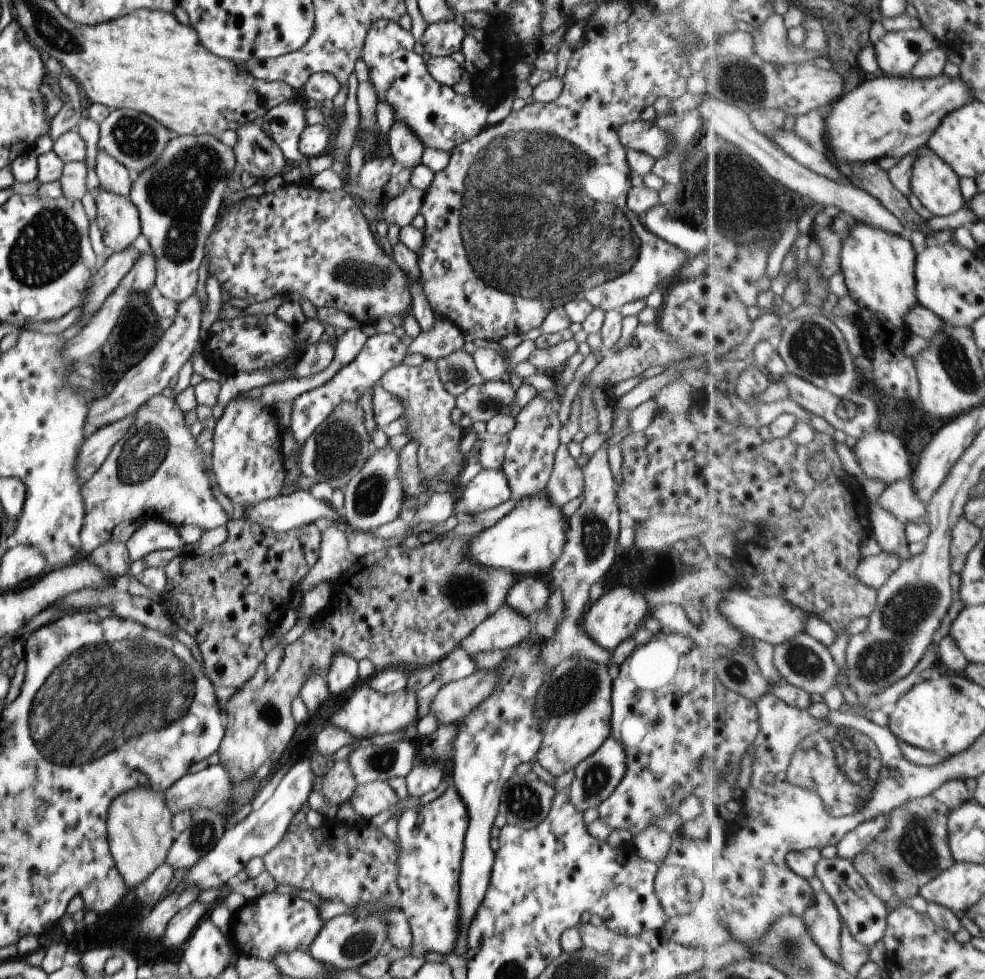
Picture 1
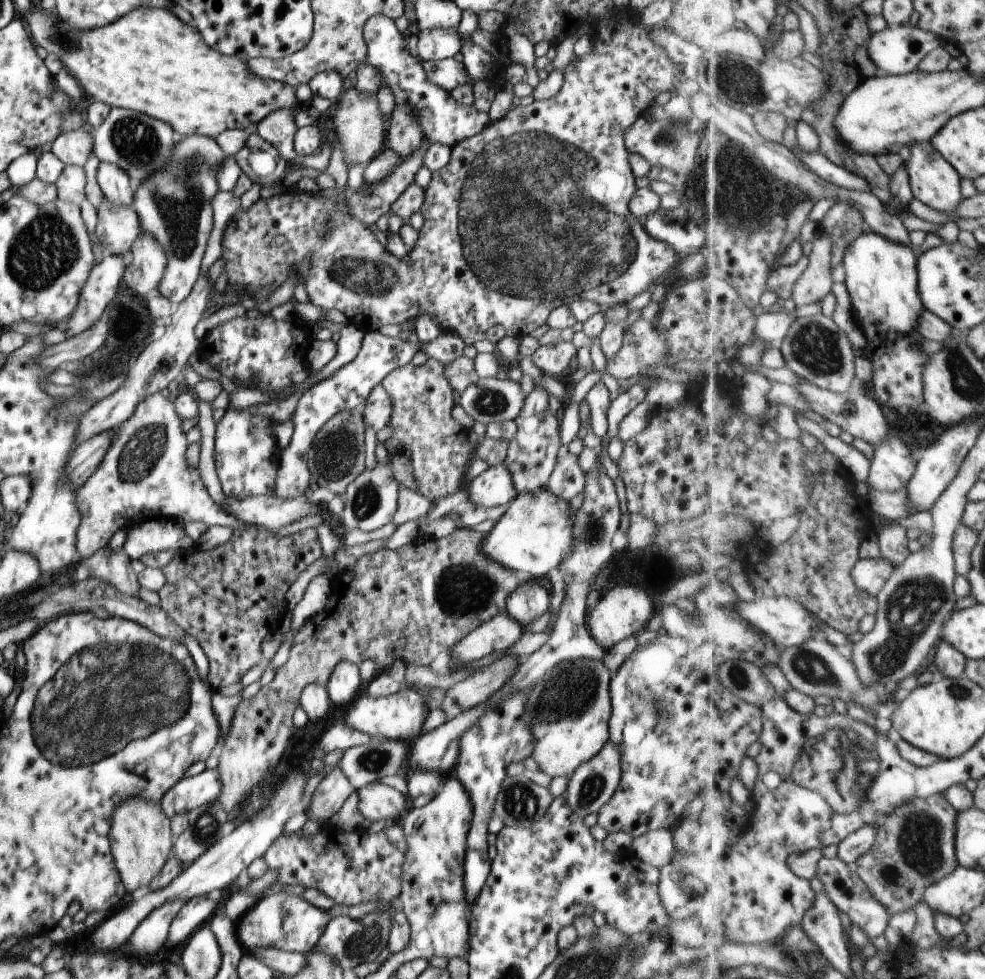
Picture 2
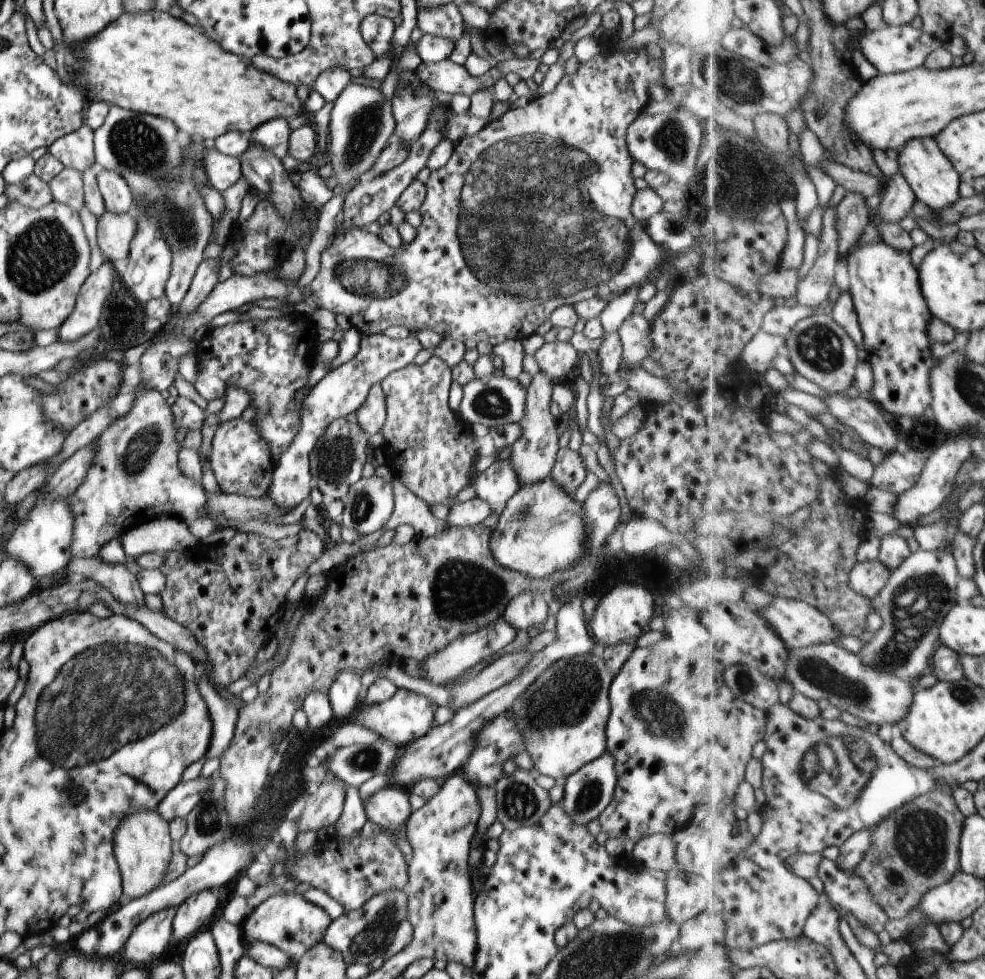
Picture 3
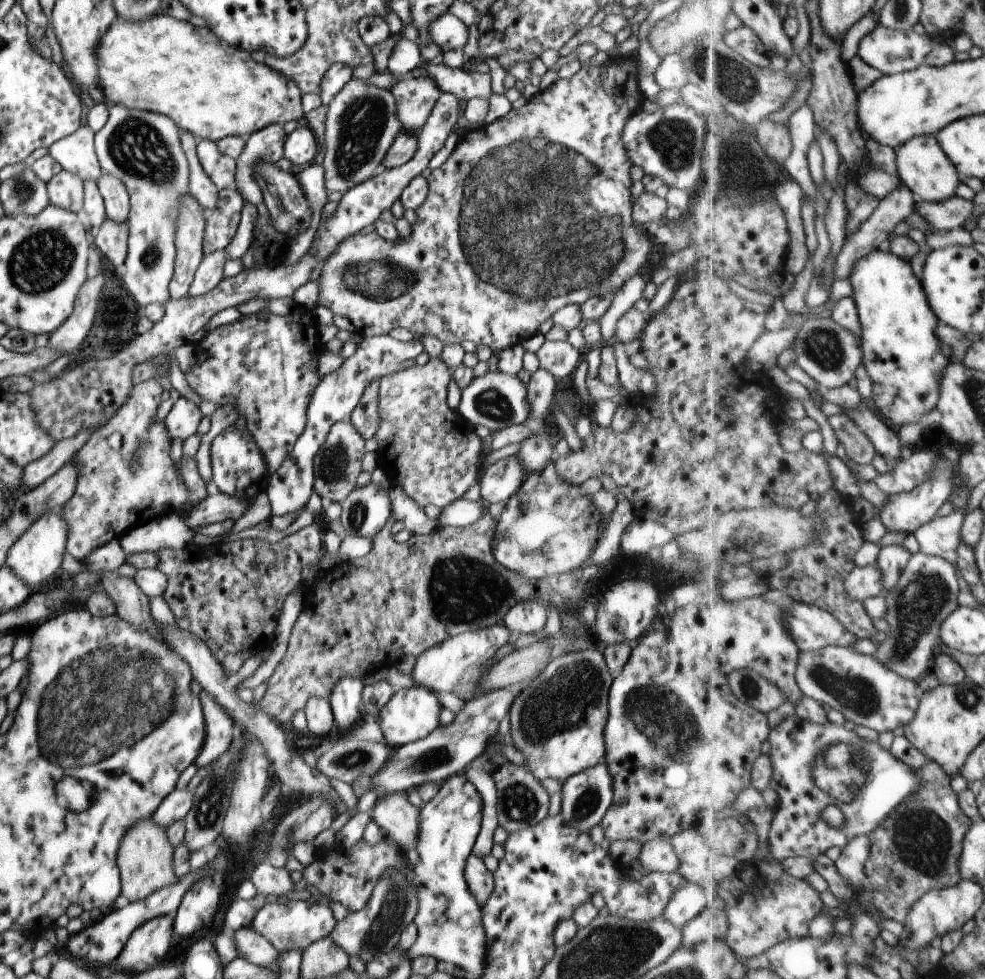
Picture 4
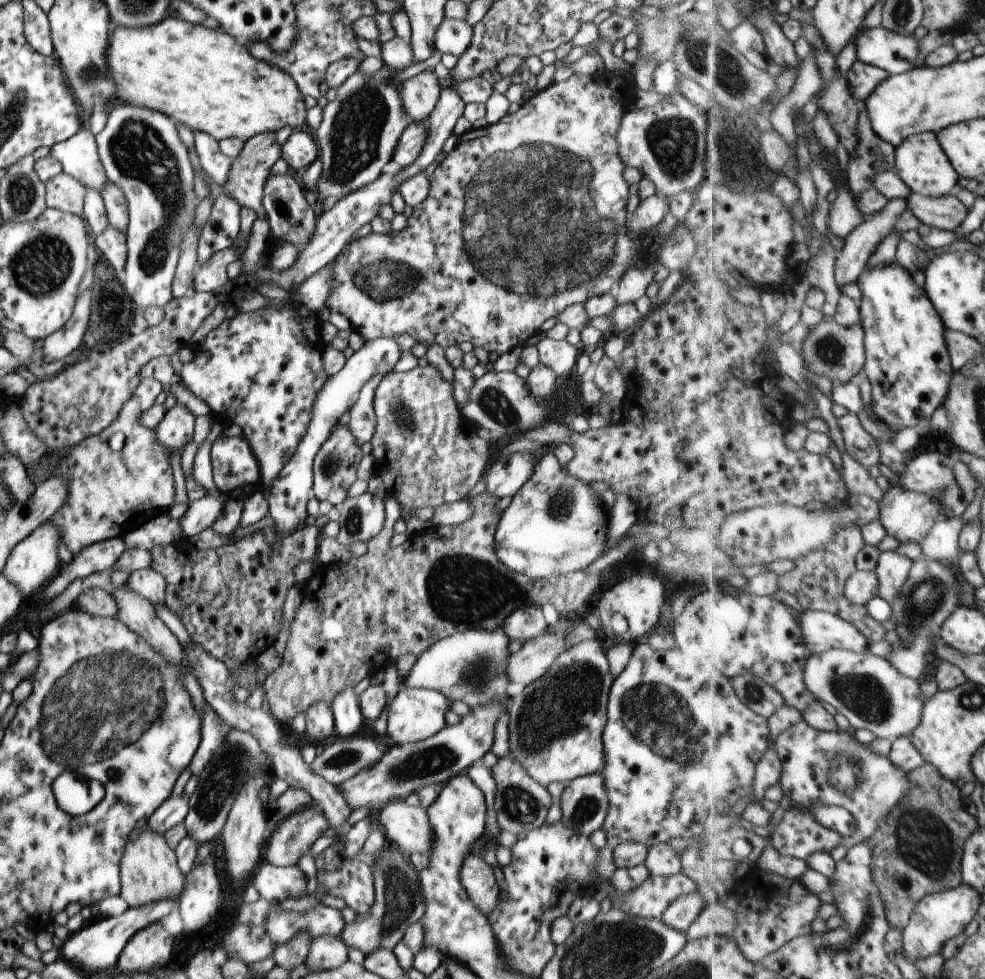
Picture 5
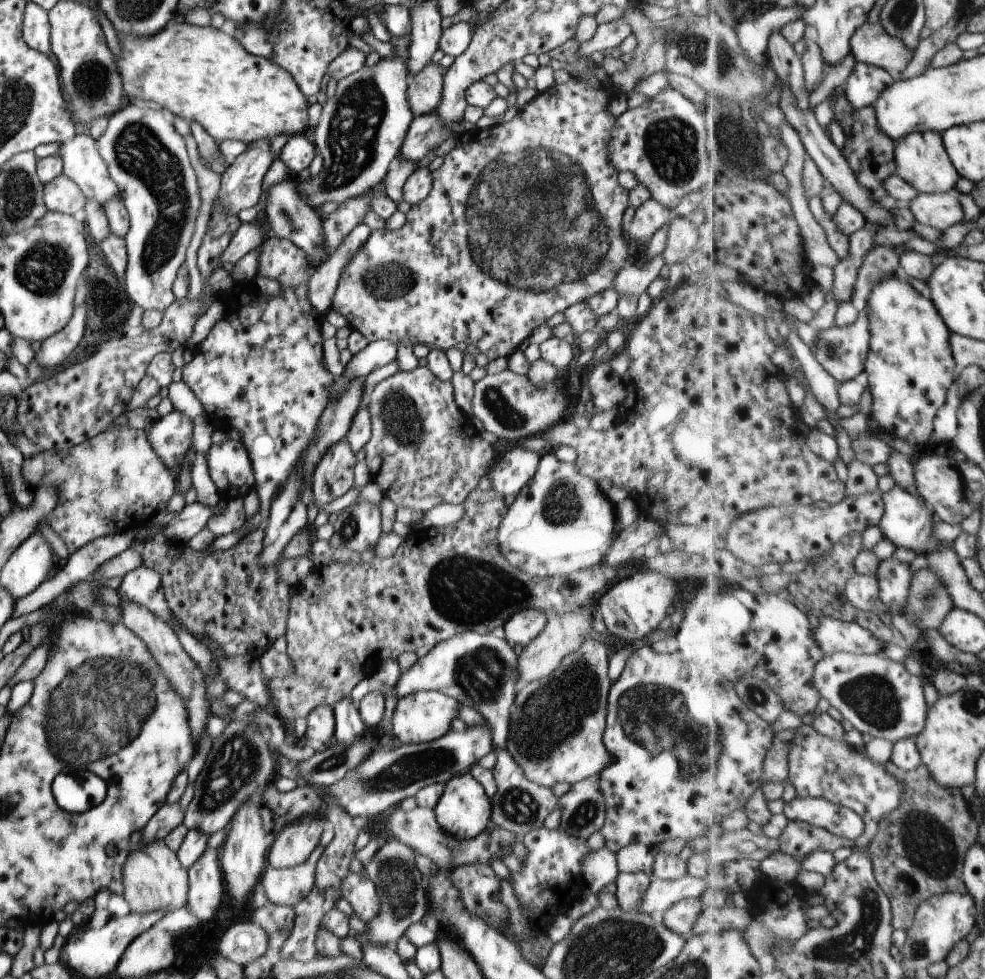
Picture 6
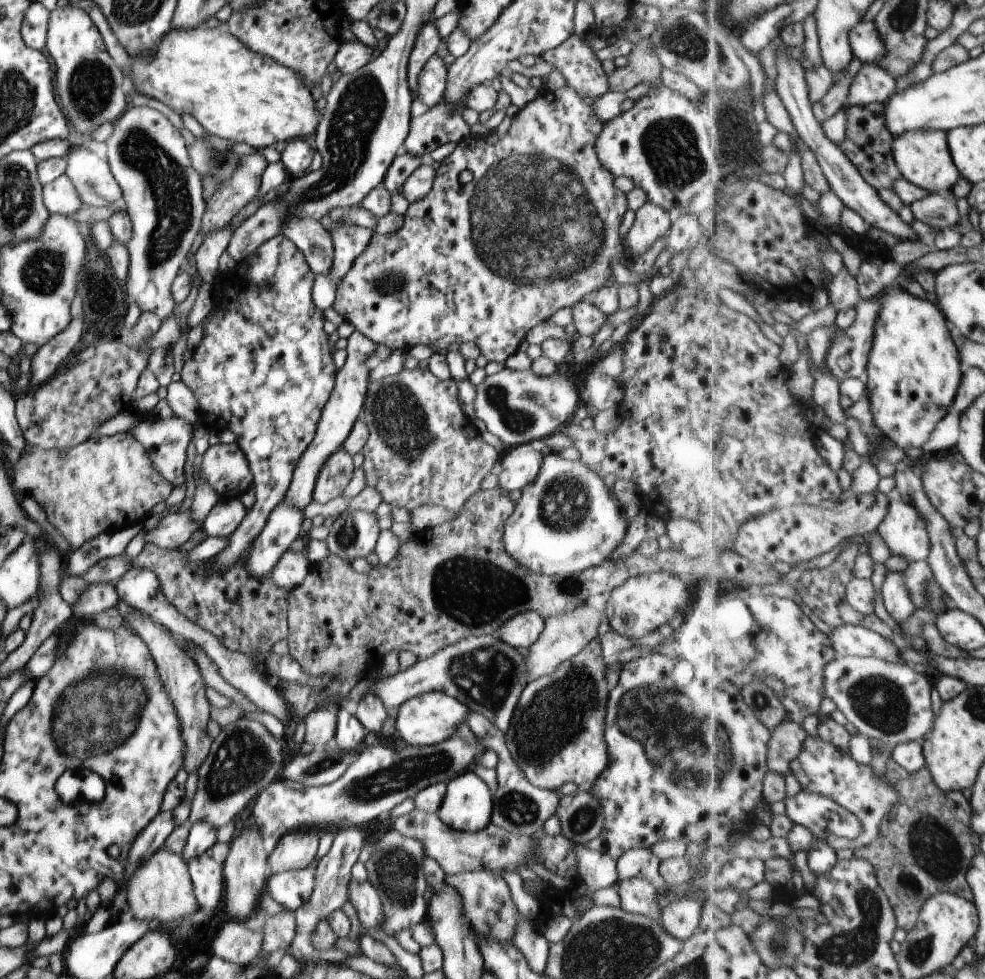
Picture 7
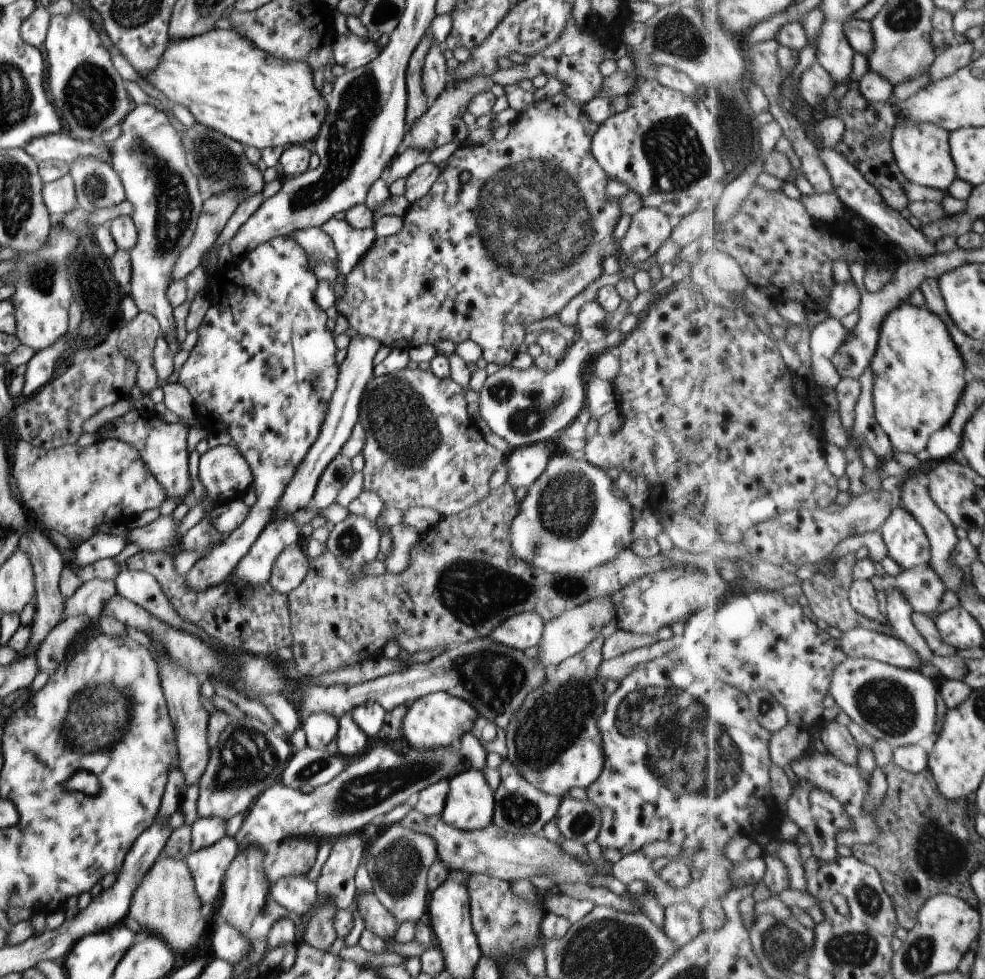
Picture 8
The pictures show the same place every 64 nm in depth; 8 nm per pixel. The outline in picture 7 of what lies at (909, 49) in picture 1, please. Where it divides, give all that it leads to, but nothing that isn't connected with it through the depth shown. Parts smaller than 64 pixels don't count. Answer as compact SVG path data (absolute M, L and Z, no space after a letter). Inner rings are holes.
M875 21L859 22L850 34L854 56L865 63L875 63L887 56L887 46L875 26Z

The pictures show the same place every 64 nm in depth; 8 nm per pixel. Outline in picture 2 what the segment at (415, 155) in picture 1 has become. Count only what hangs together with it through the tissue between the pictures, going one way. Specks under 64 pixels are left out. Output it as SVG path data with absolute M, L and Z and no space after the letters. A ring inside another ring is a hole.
M407 104L393 106L386 137L387 146L399 156L399 163L419 148L423 132L419 128L415 112Z

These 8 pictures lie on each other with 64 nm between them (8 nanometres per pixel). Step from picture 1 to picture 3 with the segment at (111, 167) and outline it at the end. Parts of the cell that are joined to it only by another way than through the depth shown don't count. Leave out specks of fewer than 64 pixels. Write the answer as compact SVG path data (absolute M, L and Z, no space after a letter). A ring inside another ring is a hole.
M97 169L96 183L105 211L111 214L125 214L131 211L131 192L119 174L115 174L113 170Z

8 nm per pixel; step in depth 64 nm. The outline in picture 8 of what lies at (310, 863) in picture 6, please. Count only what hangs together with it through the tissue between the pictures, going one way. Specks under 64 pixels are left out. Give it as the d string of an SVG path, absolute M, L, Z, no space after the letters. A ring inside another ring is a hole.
M307 875L279 878L268 889L268 894L279 906L297 916L303 916L311 910L311 906L315 906L315 893L316 885L307 880Z

